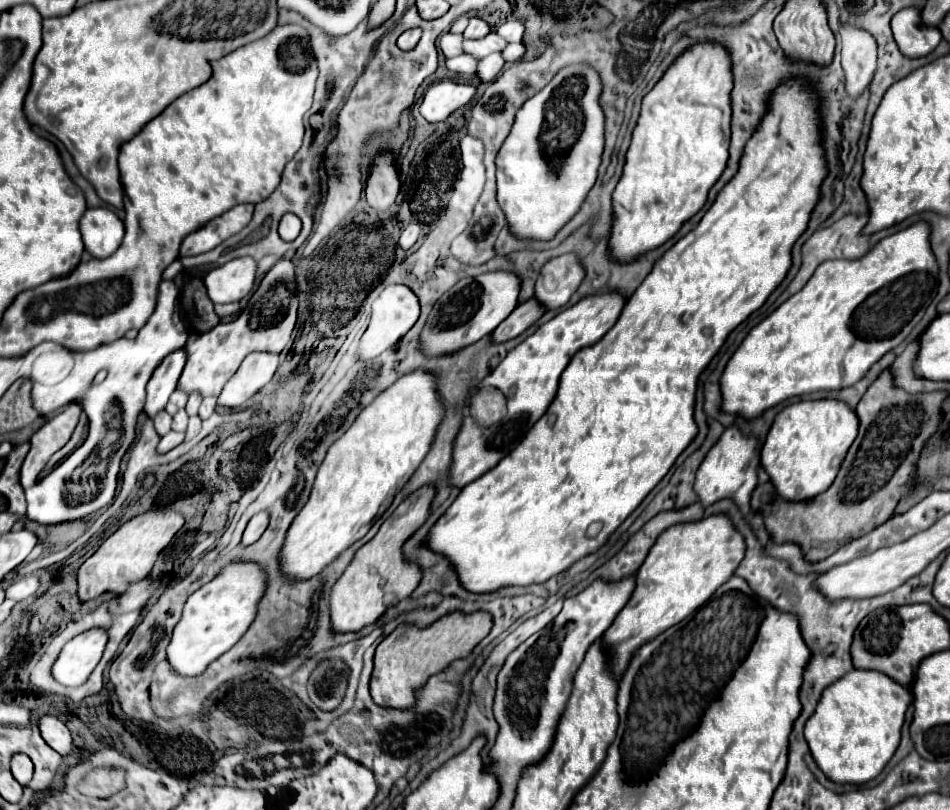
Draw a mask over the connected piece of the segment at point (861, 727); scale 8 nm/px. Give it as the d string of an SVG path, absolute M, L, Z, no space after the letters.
M851 670L847 676L825 688L815 708L815 714L805 724L805 740L827 778L831 778L833 782L849 784L863 784L877 778L901 742L901 726L905 722L905 712L909 704L911 692L899 682L893 682L893 678L889 678L887 674L881 674L879 670Z

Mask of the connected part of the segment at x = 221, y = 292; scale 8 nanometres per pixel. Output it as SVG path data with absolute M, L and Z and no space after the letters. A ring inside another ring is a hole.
M249 256L235 258L223 266L213 268L203 280L209 298L215 304L217 302L221 304L239 302L253 290L255 270L257 270L257 264Z

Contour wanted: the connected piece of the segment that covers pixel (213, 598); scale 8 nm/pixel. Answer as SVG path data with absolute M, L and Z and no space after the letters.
M229 562L221 568L221 572L213 580L209 580L197 592L193 592L185 602L183 618L175 626L171 644L167 646L167 660L175 668L175 672L179 672L183 676L201 674L209 666L209 662L213 662L215 658L225 654L229 648L233 648L237 644L237 640L247 632L251 622L255 620L257 604L265 596L265 590L267 590L267 572L263 570L261 564L257 564L257 562Z

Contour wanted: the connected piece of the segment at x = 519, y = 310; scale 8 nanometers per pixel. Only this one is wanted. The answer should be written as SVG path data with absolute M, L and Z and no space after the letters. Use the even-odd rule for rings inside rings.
M535 296L529 298L527 302L519 304L509 314L509 318L505 318L505 322L501 322L493 330L493 342L507 342L511 338L517 338L521 332L531 328L545 312L547 312L547 308L541 306L541 302Z

